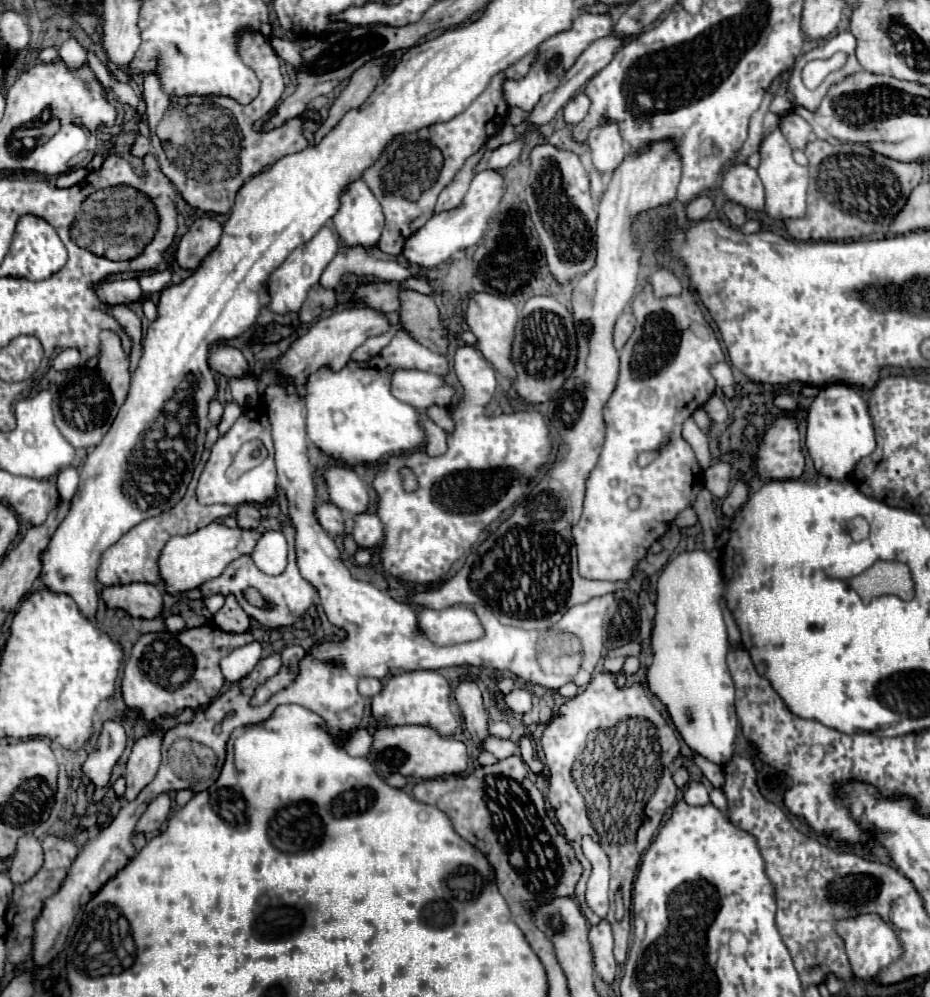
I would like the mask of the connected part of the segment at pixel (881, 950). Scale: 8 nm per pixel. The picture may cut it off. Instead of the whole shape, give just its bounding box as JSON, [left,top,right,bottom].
[838,915,902,979]

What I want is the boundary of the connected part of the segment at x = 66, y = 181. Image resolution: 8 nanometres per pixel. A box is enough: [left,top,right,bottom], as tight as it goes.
[56,169,88,187]

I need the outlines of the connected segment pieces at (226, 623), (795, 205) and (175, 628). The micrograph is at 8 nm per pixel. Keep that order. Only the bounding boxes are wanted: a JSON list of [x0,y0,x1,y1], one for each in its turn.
[[214,595,250,633],[758,129,808,219],[164,614,185,634]]

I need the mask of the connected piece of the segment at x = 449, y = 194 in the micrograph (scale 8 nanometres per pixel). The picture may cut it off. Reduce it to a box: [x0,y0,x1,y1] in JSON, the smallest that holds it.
[436,147,486,213]

